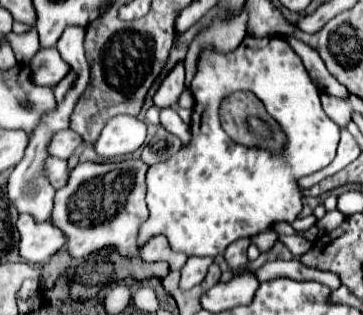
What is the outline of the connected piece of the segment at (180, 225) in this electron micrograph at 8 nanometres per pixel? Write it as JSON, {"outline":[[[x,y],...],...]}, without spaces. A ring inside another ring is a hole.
{"outline":[[[247,35],[243,39],[243,43],[231,53],[231,55],[225,55],[225,53],[219,53],[211,47],[203,49],[201,55],[199,55],[199,61],[197,61],[197,73],[191,81],[191,93],[193,93],[193,99],[195,99],[195,107],[193,107],[193,115],[191,115],[191,141],[187,145],[181,147],[181,151],[177,151],[177,155],[169,157],[167,161],[163,163],[155,163],[149,167],[147,171],[147,205],[149,205],[149,219],[141,225],[141,231],[139,231],[139,241],[145,243],[147,239],[155,237],[155,235],[165,235],[169,239],[169,245],[175,249],[175,251],[181,251],[185,255],[209,255],[209,257],[215,257],[215,255],[221,255],[227,245],[231,245],[233,241],[241,239],[241,237],[255,237],[267,229],[271,229],[275,223],[293,223],[297,219],[297,215],[301,213],[303,209],[303,197],[297,189],[297,181],[305,175],[311,175],[323,167],[327,167],[333,159],[335,159],[335,149],[337,149],[337,143],[339,143],[339,127],[325,115],[325,111],[321,109],[321,103],[319,103],[319,89],[317,85],[311,81],[307,69],[303,67],[299,55],[287,45],[285,39],[281,37],[253,37],[253,35]],[[235,91],[251,91],[255,93],[255,97],[265,105],[267,113],[279,123],[281,131],[287,135],[287,143],[285,143],[285,149],[281,153],[275,153],[273,149],[263,149],[263,147],[245,147],[245,145],[239,145],[239,143],[233,143],[229,139],[229,135],[221,129],[221,123],[217,121],[217,107],[219,103],[225,99],[225,95],[231,95]]]}

